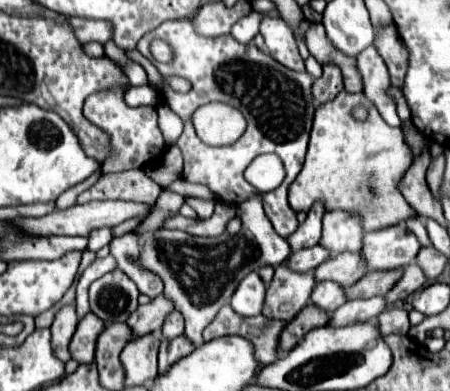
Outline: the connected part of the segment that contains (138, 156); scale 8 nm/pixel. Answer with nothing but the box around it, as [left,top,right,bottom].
[83,89,165,171]

